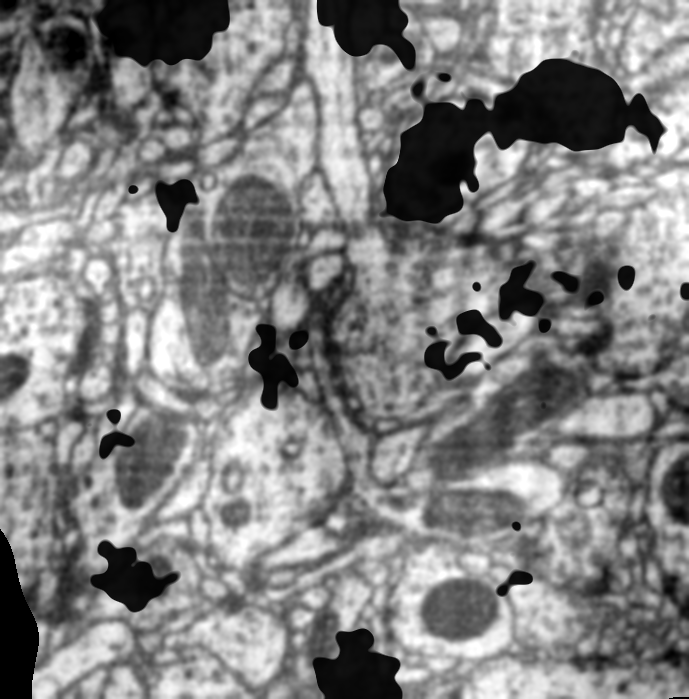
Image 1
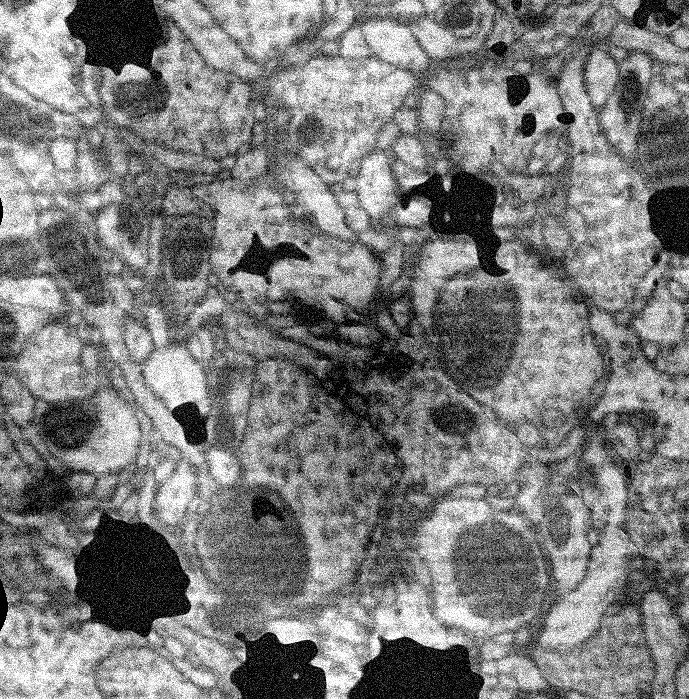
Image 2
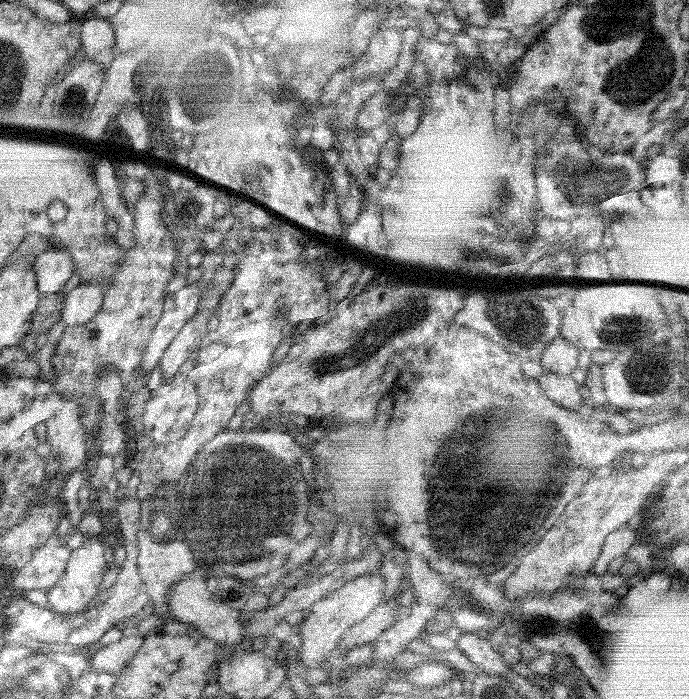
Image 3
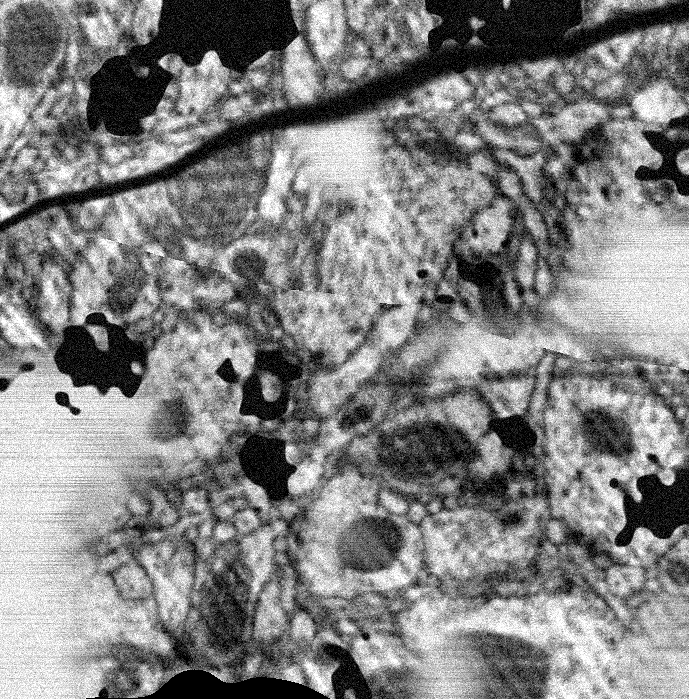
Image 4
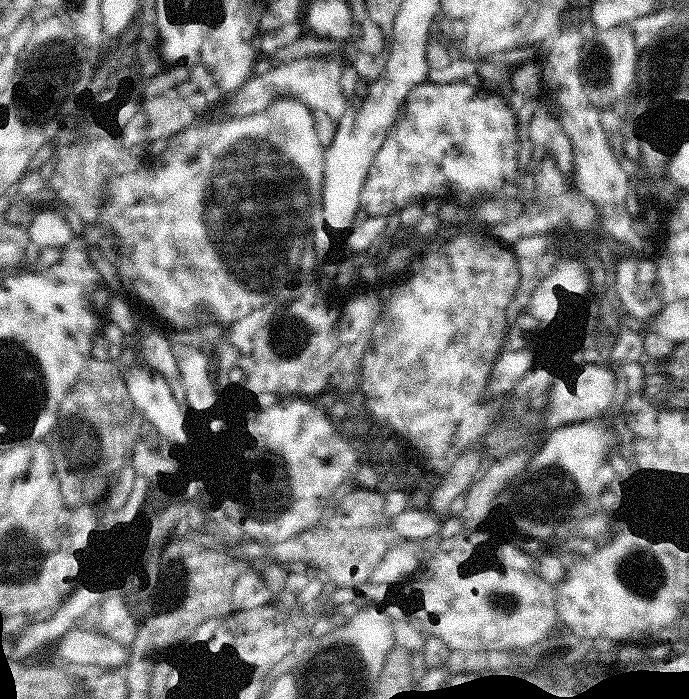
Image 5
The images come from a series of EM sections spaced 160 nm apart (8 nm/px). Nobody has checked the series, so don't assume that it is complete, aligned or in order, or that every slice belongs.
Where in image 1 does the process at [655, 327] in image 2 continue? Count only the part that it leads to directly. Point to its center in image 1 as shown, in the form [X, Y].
[98, 271]

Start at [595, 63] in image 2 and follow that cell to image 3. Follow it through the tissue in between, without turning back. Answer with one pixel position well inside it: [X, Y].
[131, 24]

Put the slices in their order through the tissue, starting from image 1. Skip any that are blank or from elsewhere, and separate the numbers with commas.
1, 4, 5, 2, 3

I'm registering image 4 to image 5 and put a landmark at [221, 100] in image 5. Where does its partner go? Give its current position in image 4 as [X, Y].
[202, 128]

